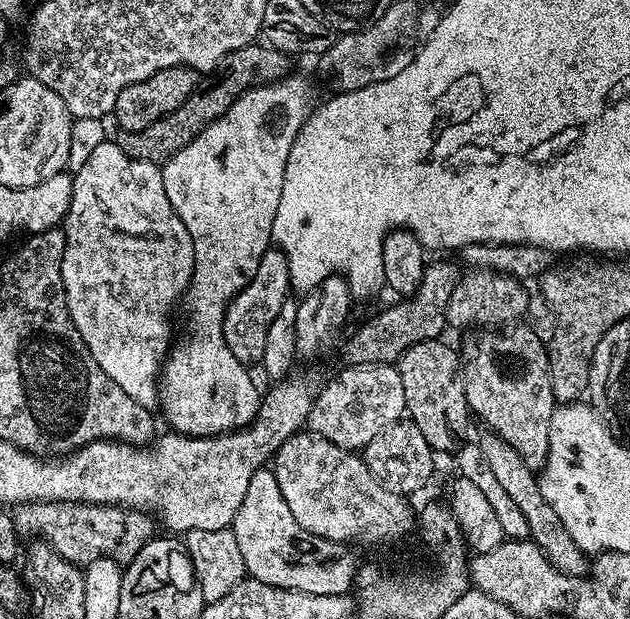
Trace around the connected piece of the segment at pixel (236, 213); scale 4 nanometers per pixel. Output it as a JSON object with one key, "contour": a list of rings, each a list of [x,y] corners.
{"contour":[[[287,75],[280,81],[273,81],[270,85],[257,85],[248,91],[244,91],[232,103],[232,107],[228,107],[228,111],[224,111],[224,115],[220,115],[220,119],[216,119],[208,127],[204,127],[204,131],[200,131],[200,135],[196,135],[196,139],[192,139],[192,143],[188,143],[188,147],[184,147],[184,151],[176,151],[176,155],[172,155],[172,159],[168,159],[161,166],[162,178],[164,179],[164,195],[168,195],[172,207],[176,211],[176,215],[180,215],[184,227],[188,227],[188,231],[192,235],[192,247],[194,248],[194,274],[190,280],[190,285],[186,289],[184,298],[184,306],[186,305],[186,334],[183,335],[182,342],[179,345],[177,342],[171,348],[160,374],[162,384],[160,389],[160,409],[161,412],[166,412],[166,421],[170,424],[167,426],[175,433],[184,433],[188,437],[216,437],[219,433],[229,433],[247,428],[258,413],[260,389],[258,393],[253,379],[250,378],[251,370],[243,365],[240,359],[236,359],[236,355],[232,355],[232,351],[224,339],[222,328],[224,327],[224,315],[231,299],[240,291],[244,291],[244,287],[248,287],[252,275],[256,275],[256,267],[260,267],[260,259],[265,255],[267,249],[271,248],[272,223],[276,219],[276,211],[282,202],[284,171],[287,163],[290,162],[292,143],[316,108],[313,87],[304,78],[294,76]]]}

